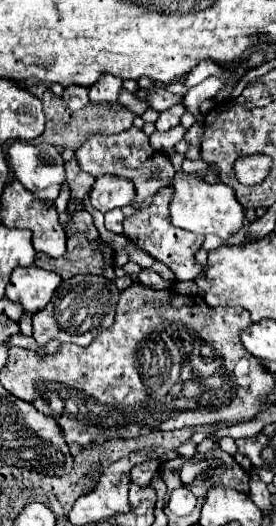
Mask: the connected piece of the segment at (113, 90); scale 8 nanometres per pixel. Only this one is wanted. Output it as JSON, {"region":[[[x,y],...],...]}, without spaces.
{"region":[[[101,75],[95,85],[89,87],[91,103],[117,103],[121,91],[121,79],[113,75]]]}

